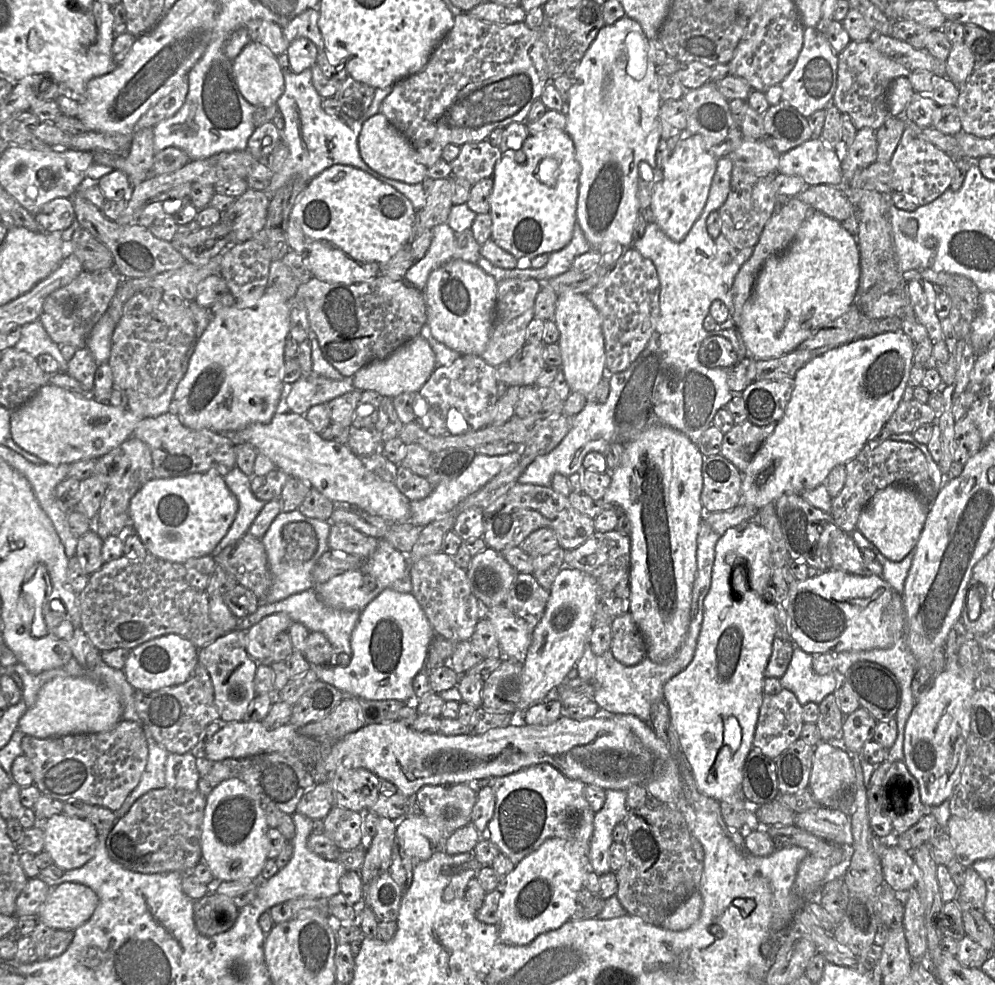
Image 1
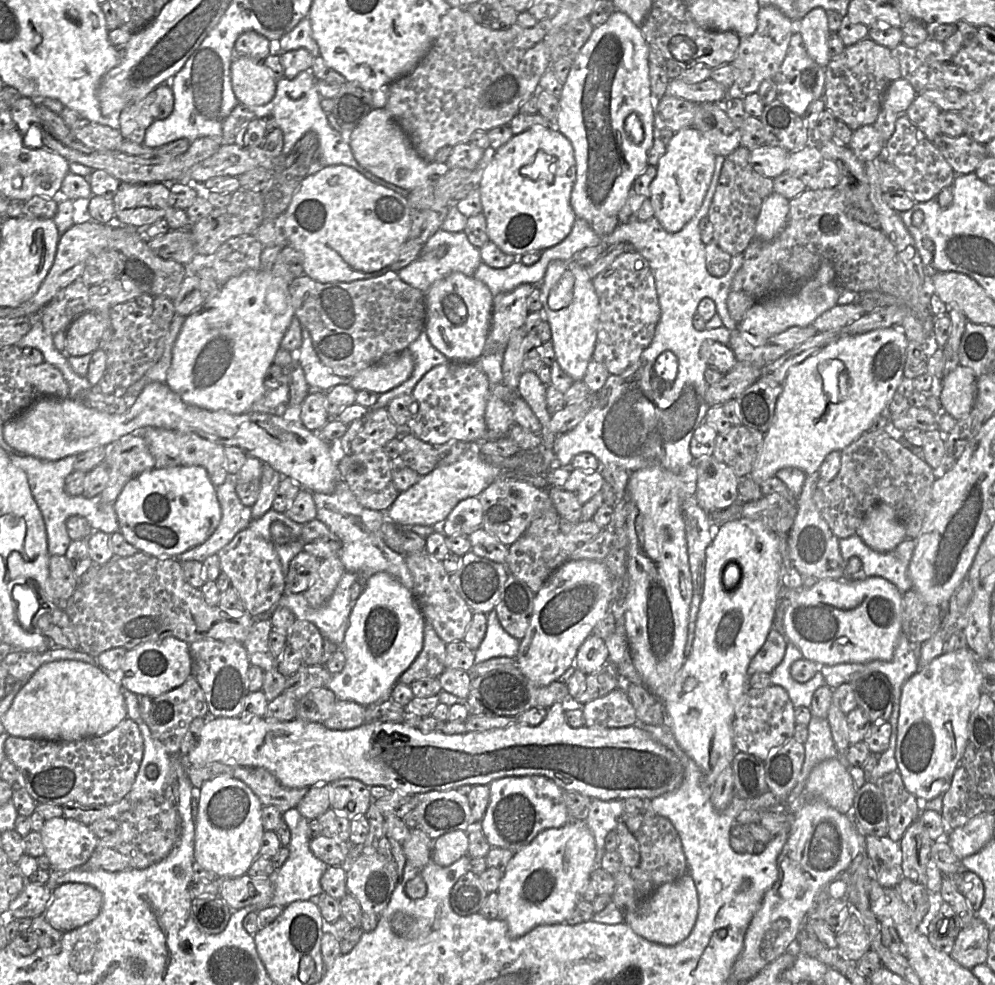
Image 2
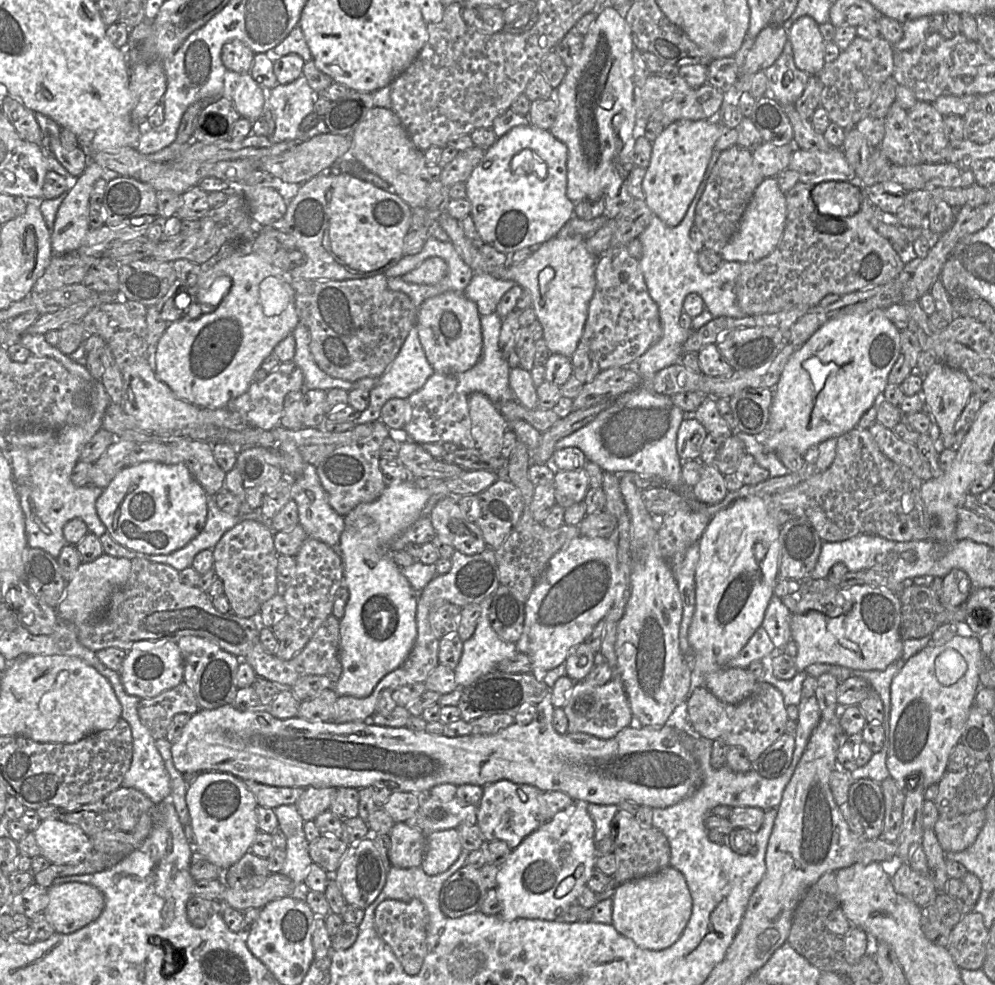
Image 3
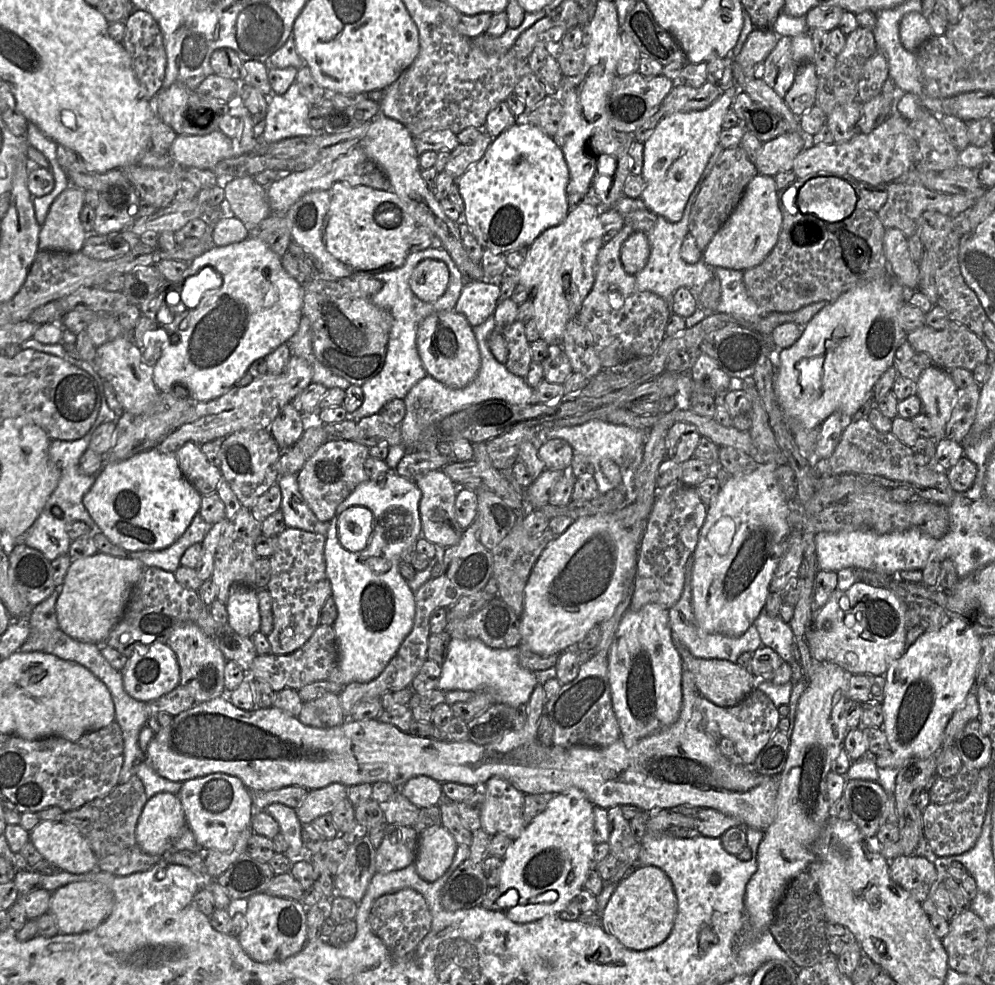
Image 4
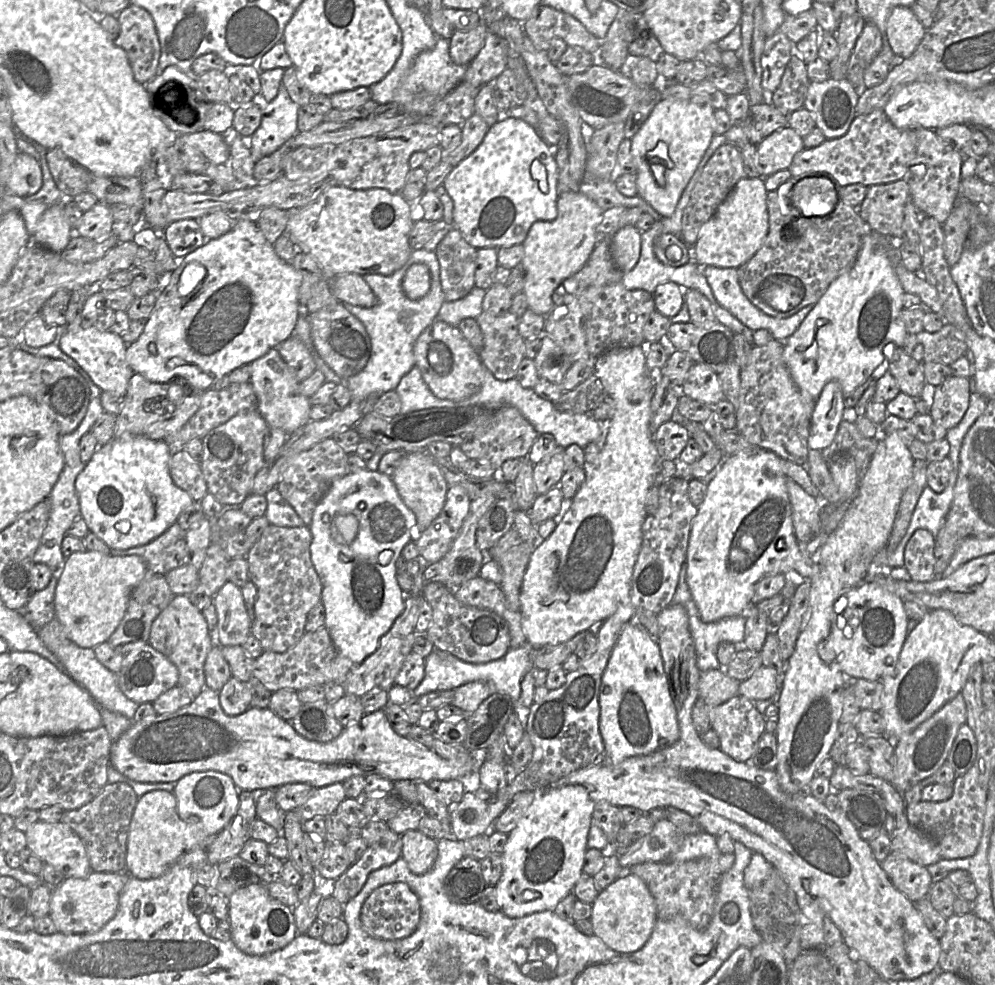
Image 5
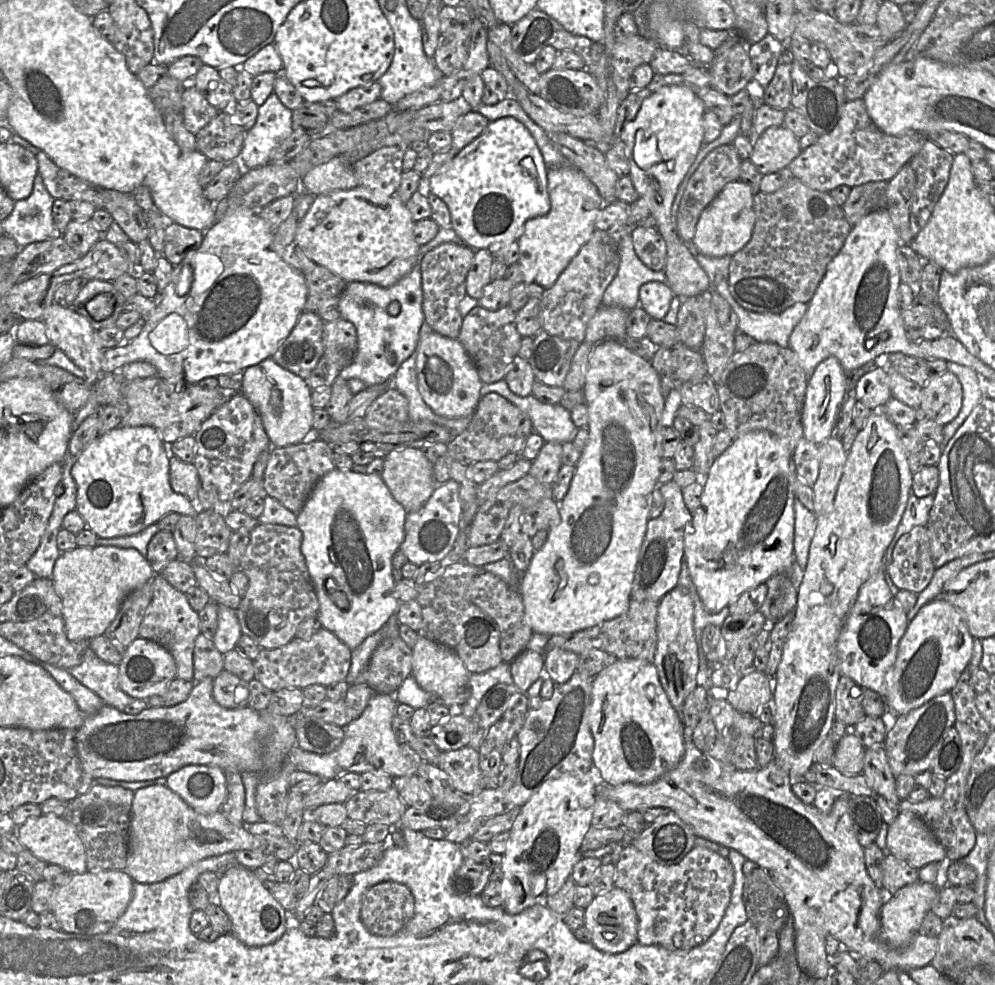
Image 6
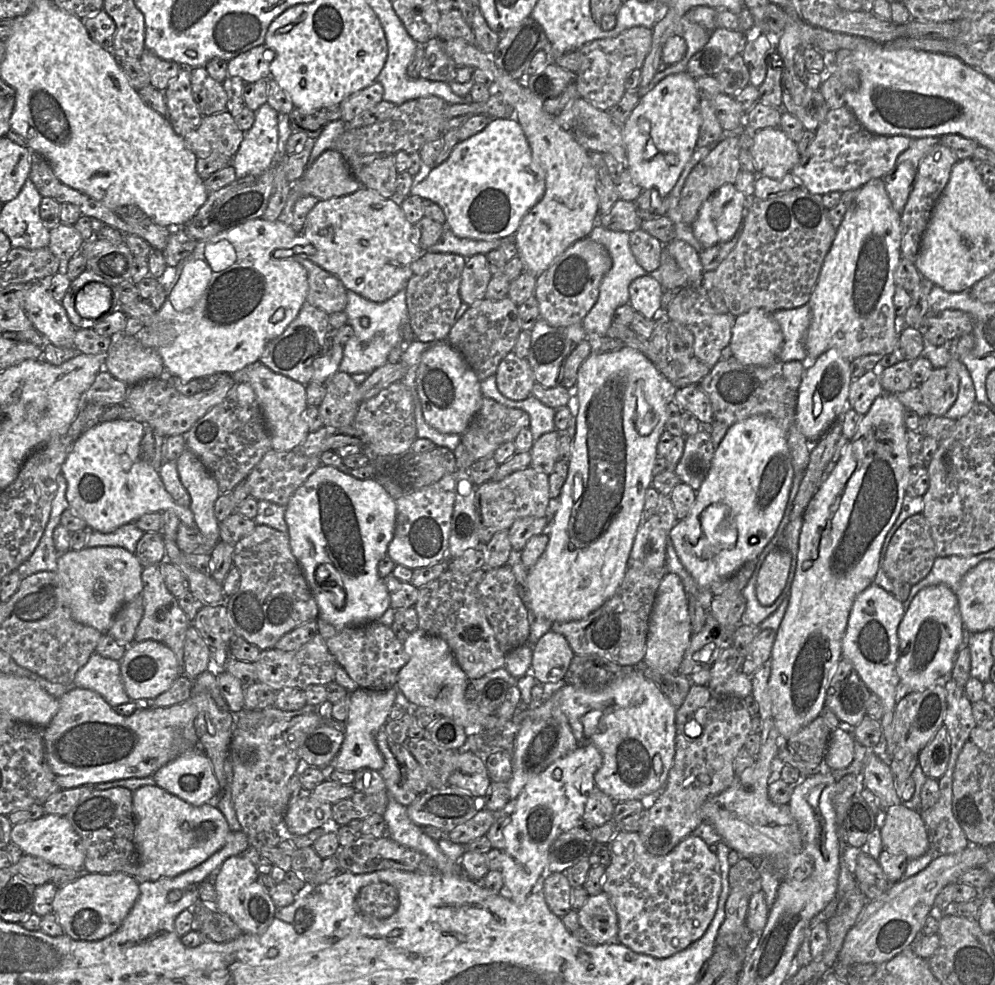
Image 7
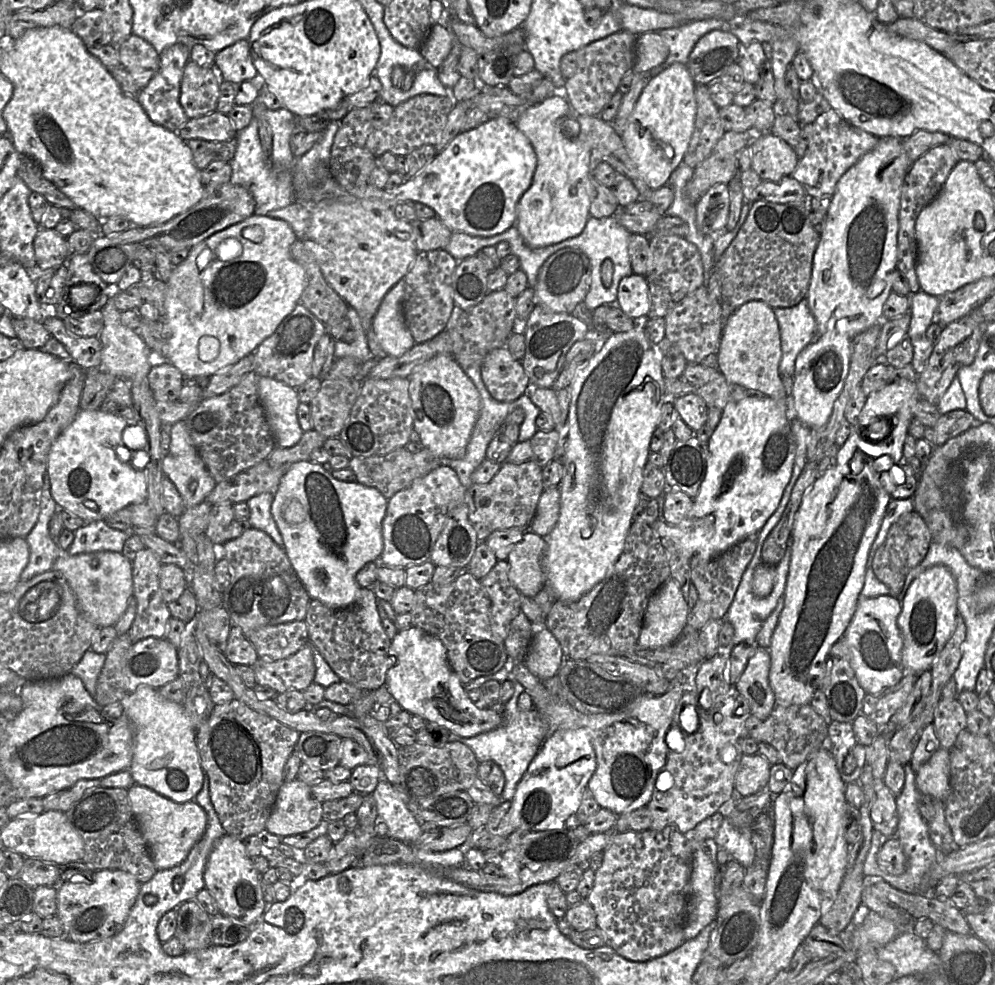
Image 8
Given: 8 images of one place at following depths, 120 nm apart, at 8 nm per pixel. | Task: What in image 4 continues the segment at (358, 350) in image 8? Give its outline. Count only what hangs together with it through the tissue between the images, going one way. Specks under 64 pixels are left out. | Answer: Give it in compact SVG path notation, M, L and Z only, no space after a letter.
M427 251L427 252L409 252L407 255L407 258L404 262L404 264L398 268L388 270L388 271L383 271L374 274L374 278L382 282L382 288L381 290L374 296L372 296L371 302L380 307L388 310L392 317L393 317L393 324L392 328L390 330L389 334L389 340L388 340L388 345L387 345L387 352L386 352L386 358L385 358L385 363L383 366L383 369L379 374L377 374L375 377L364 383L361 388L363 390L364 394L364 400L360 408L358 408L355 412L350 414L349 418L352 418L356 424L359 420L361 420L364 417L368 417L374 414L379 414L380 410L382 407L388 403L389 401L393 399L404 399L407 393L410 391L410 389L417 384L421 379L426 377L428 374L422 364L422 361L420 359L418 349L417 349L417 333L418 333L418 328L421 324L421 322L428 317L429 315L439 312L439 311L446 311L446 310L453 310L452 306L452 295L451 295L451 290L450 290L450 277L449 277L449 284L448 287L445 291L445 293L440 296L436 301L433 302L424 302L420 300L411 290L409 286L409 278L410 275L413 271L413 269L417 266L417 264L427 258L433 258L440 260L444 262L450 272L450 264L447 260L445 260L443 257L439 257L436 255L436 251Z

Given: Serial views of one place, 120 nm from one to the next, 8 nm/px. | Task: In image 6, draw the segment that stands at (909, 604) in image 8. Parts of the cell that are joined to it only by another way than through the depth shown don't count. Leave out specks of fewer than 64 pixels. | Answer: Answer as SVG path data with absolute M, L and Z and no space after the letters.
M934 599L920 608L908 623L898 646L896 661L886 674L886 709L882 716L887 731L896 716L921 707L936 696L950 693L967 670L974 638L962 614L943 599Z

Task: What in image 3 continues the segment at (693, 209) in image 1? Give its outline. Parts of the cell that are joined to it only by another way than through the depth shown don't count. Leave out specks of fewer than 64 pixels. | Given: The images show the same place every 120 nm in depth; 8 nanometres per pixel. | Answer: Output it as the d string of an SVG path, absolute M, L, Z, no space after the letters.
M719 112L713 119L676 121L652 142L651 159L642 182L643 200L669 227L683 220L697 193L719 137L719 123Z

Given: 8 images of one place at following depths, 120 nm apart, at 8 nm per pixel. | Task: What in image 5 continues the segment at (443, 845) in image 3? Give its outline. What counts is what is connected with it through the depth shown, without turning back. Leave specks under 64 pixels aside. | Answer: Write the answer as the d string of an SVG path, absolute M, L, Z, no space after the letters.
M418 829L405 832L402 837L402 857L416 875L429 872L438 855L437 841Z

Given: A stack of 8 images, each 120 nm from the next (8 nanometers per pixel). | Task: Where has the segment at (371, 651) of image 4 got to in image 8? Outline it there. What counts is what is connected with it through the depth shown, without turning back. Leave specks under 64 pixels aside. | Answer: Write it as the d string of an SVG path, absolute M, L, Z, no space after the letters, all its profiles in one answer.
M300 461L292 464L282 477L278 490L274 494L271 514L283 537L283 548L311 599L317 599L330 608L341 609L352 606L356 601L358 592L362 588L356 581L356 574L358 571L367 563L377 562L381 556L383 551L382 524L386 514L388 500L375 488L365 486L356 481L344 482L334 478L330 470L332 469L329 468L328 464L318 464L312 461Z

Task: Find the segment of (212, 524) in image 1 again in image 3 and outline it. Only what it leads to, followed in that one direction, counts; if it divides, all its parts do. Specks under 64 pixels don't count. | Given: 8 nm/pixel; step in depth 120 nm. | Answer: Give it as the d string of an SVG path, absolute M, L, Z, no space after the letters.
M147 461L122 468L104 488L96 510L117 543L144 554L169 554L183 548L203 529L208 494L185 464Z

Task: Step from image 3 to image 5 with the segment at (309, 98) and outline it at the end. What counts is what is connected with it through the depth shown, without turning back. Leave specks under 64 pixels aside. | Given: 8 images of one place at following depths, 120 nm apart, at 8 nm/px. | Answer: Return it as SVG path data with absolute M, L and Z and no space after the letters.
M282 85L271 102L259 106L262 110L261 123L247 139L254 162L272 154L298 133L297 117L300 107L291 100Z

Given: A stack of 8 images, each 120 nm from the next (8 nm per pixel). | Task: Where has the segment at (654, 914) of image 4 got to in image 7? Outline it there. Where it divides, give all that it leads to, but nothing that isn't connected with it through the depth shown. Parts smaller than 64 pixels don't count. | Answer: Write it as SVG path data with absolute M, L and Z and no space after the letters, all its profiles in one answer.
M600 892L588 897L578 910L580 926L598 945L617 942L618 917L609 896Z

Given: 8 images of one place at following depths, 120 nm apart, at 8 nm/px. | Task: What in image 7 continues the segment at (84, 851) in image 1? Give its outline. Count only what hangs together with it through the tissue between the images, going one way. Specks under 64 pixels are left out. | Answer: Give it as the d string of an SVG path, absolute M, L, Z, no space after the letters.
M44 814L35 820L13 825L11 829L11 842L16 844L24 854L41 858L54 867L69 867L79 873L84 871L84 845L65 816Z

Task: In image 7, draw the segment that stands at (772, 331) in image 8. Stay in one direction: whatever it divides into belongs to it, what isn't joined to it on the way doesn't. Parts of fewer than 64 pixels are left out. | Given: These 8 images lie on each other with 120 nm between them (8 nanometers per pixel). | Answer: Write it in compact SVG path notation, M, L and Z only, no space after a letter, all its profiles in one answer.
M752 308L736 316L728 347L732 357L745 365L768 366L778 359L783 343L783 334L772 313L761 308Z

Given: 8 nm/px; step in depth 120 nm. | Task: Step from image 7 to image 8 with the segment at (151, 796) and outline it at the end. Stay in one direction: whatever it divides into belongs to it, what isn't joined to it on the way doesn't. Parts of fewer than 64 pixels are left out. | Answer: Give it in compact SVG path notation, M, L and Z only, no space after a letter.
M138 784L132 785L127 791L132 812L156 869L165 870L181 864L205 833L207 827L205 810L194 800L174 802Z

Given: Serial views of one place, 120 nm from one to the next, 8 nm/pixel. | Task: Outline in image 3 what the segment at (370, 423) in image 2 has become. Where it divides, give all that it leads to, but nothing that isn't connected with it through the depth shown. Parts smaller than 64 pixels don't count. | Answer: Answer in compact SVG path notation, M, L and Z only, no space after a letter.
M381 420L373 423L374 429L369 436L335 449L316 466L316 473L328 496L329 504L341 516L345 516L361 503L376 501L387 488L379 463L381 446L390 436L390 430Z

